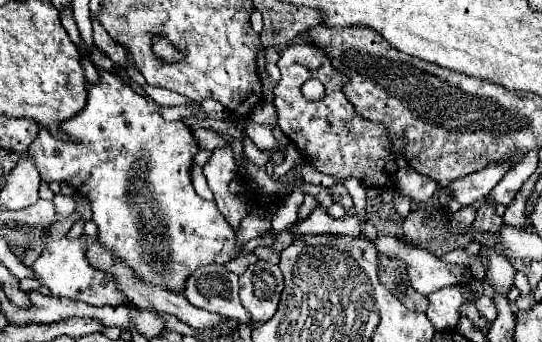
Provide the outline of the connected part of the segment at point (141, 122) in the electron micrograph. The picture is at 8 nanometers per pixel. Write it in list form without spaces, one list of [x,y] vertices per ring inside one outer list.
[[[98,69],[98,83],[88,85],[86,107],[76,117],[62,123],[62,131],[70,135],[70,141],[56,139],[40,127],[26,155],[36,163],[42,181],[64,181],[88,199],[92,221],[98,227],[96,239],[106,251],[120,257],[144,283],[182,293],[188,277],[198,267],[212,263],[226,265],[240,253],[240,247],[236,245],[234,231],[218,213],[216,203],[204,201],[192,187],[190,169],[198,153],[192,131],[182,121],[164,121],[158,109],[160,107],[152,99],[138,95],[122,77]]]

